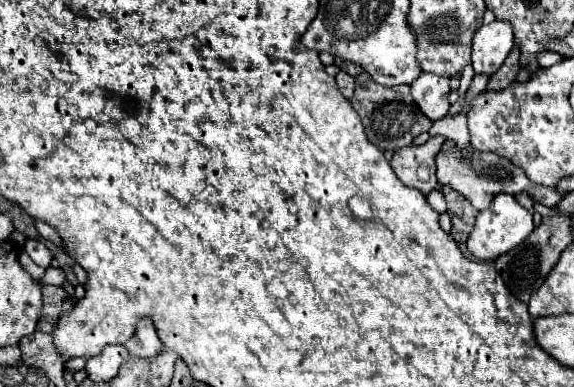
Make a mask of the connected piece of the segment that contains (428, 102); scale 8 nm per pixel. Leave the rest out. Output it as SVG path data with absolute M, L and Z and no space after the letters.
M421 73L411 83L413 101L423 111L423 115L427 115L431 121L439 121L447 115L449 93L451 93L449 79L433 75L433 73Z

